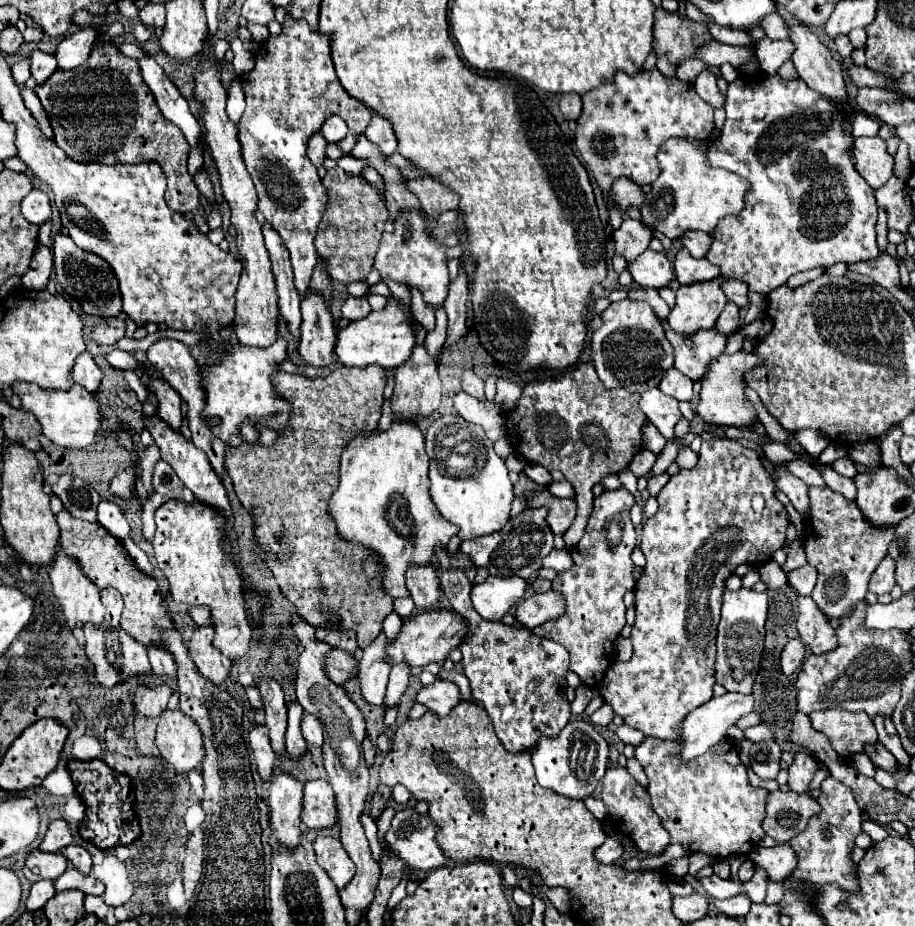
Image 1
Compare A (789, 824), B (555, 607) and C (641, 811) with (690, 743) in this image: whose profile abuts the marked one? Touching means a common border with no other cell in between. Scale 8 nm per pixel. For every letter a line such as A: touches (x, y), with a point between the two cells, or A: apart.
A: apart
B: apart
C: apart

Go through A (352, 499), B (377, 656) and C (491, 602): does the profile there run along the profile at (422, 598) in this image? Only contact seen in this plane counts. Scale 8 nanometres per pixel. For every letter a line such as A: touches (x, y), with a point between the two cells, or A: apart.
A: touches (416, 564)
B: apart
C: apart

